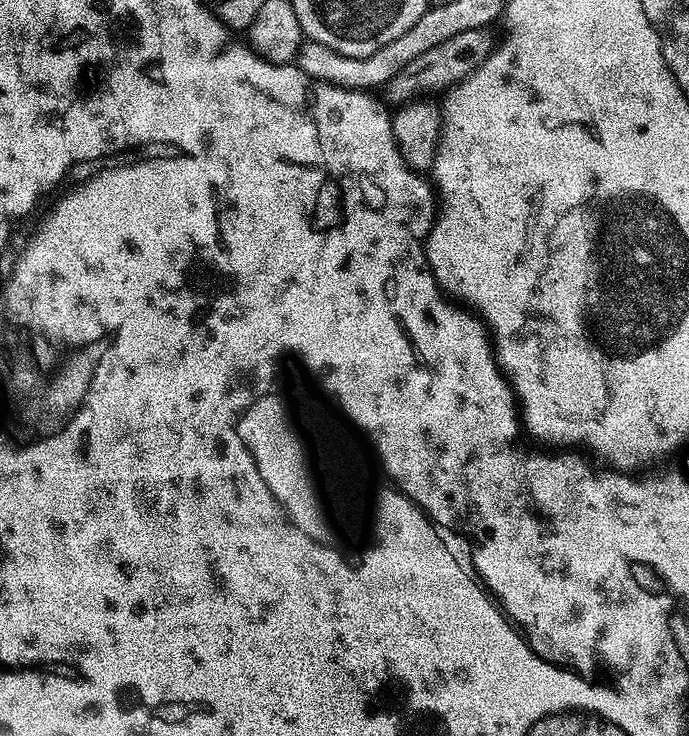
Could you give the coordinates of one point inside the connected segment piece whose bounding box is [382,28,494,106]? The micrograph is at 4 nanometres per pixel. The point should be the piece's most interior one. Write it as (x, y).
(443, 68)

